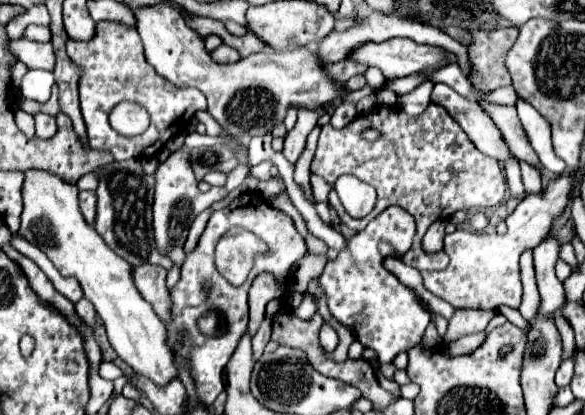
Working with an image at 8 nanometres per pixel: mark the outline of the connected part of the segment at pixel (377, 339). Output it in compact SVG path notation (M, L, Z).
M388 206L364 230L362 238L354 236L335 260L328 262L320 276L320 288L328 300L330 314L346 328L352 328L364 348L376 352L378 364L392 362L400 352L408 352L420 342L428 322L430 310L422 306L418 294L404 286L394 274L382 268L384 256L378 252L378 242L386 240L398 254L404 254L412 244L414 220L400 206Z

